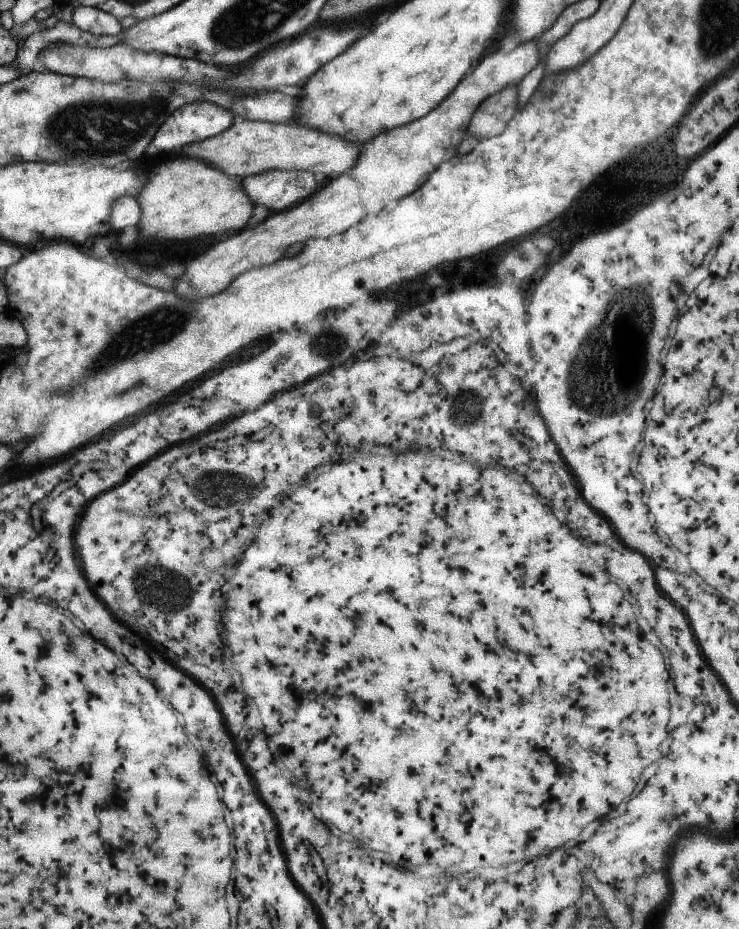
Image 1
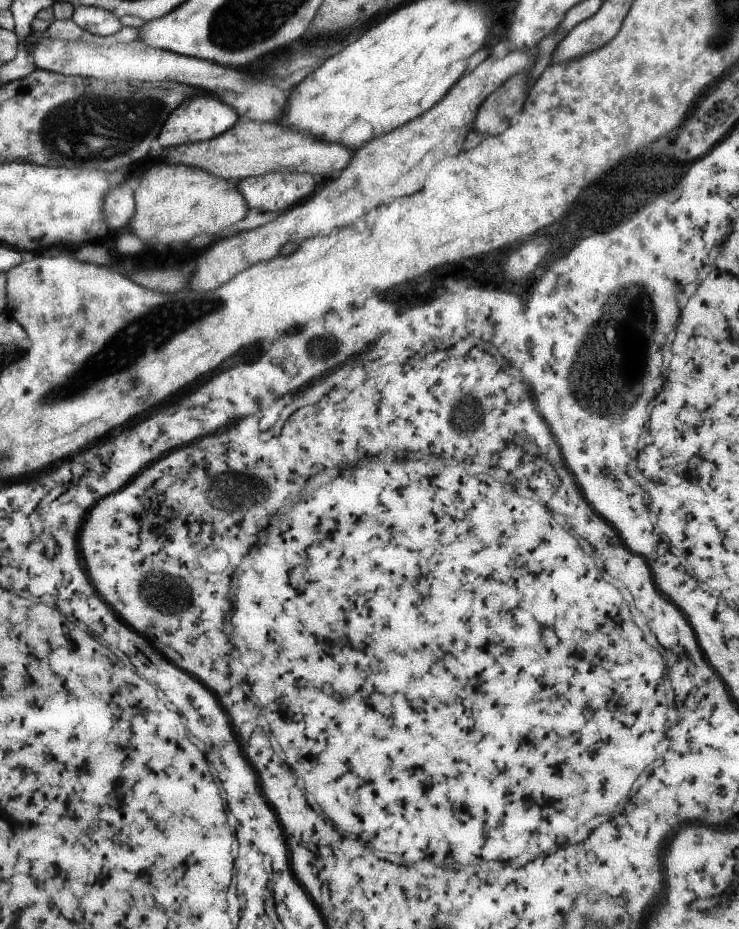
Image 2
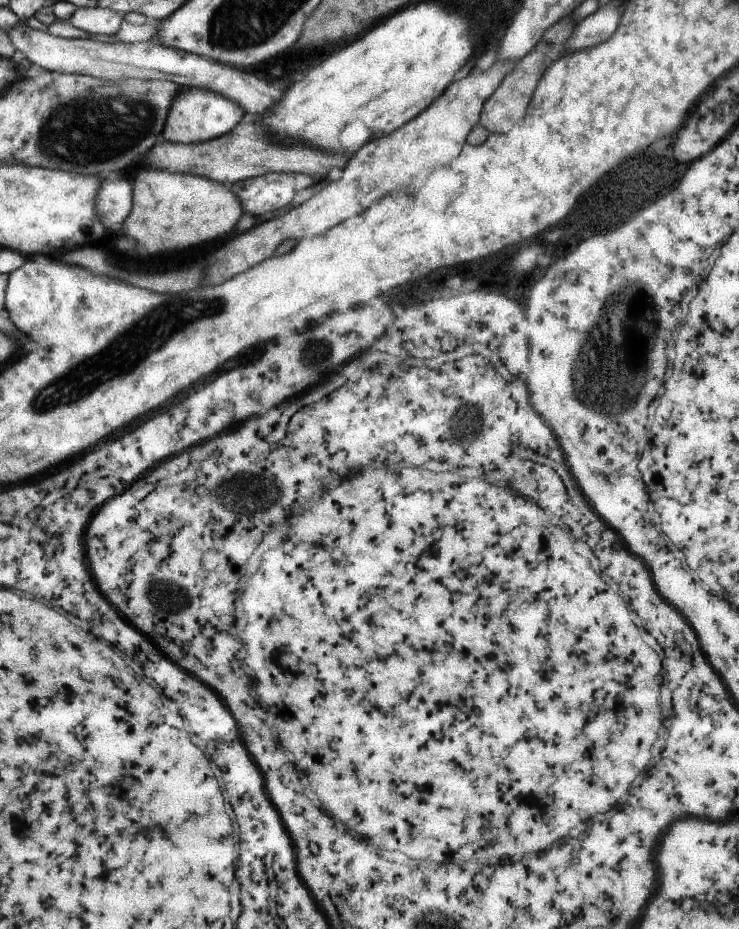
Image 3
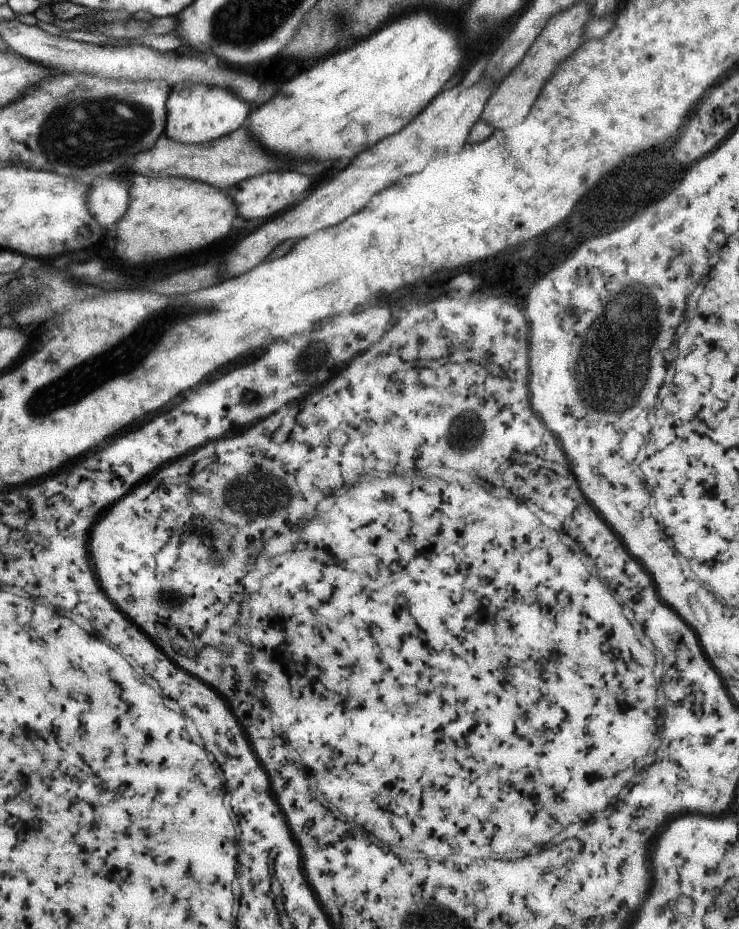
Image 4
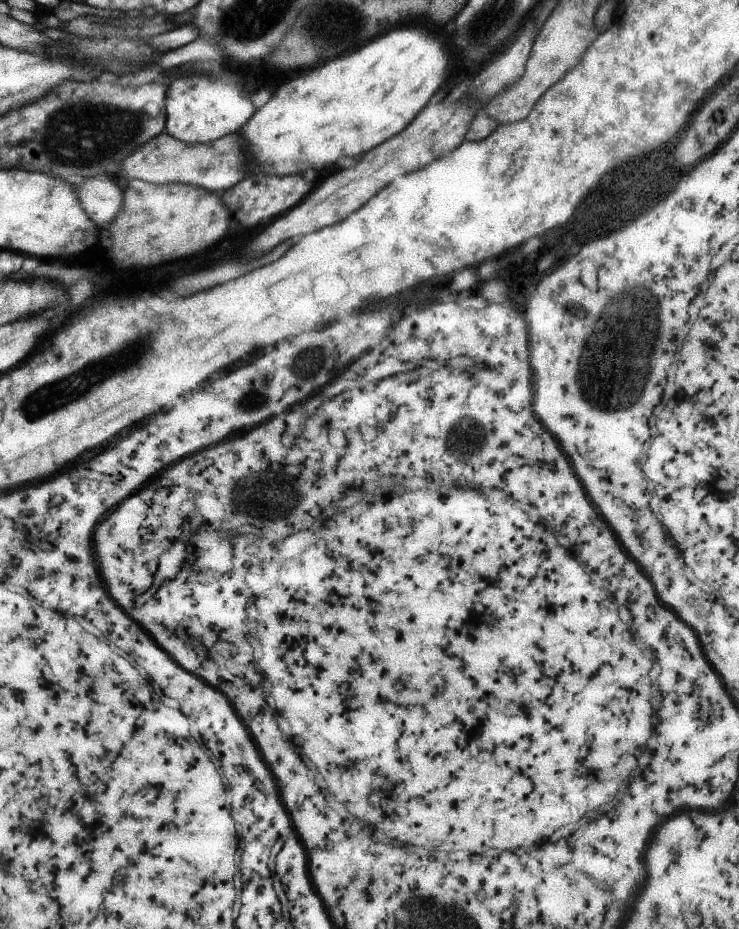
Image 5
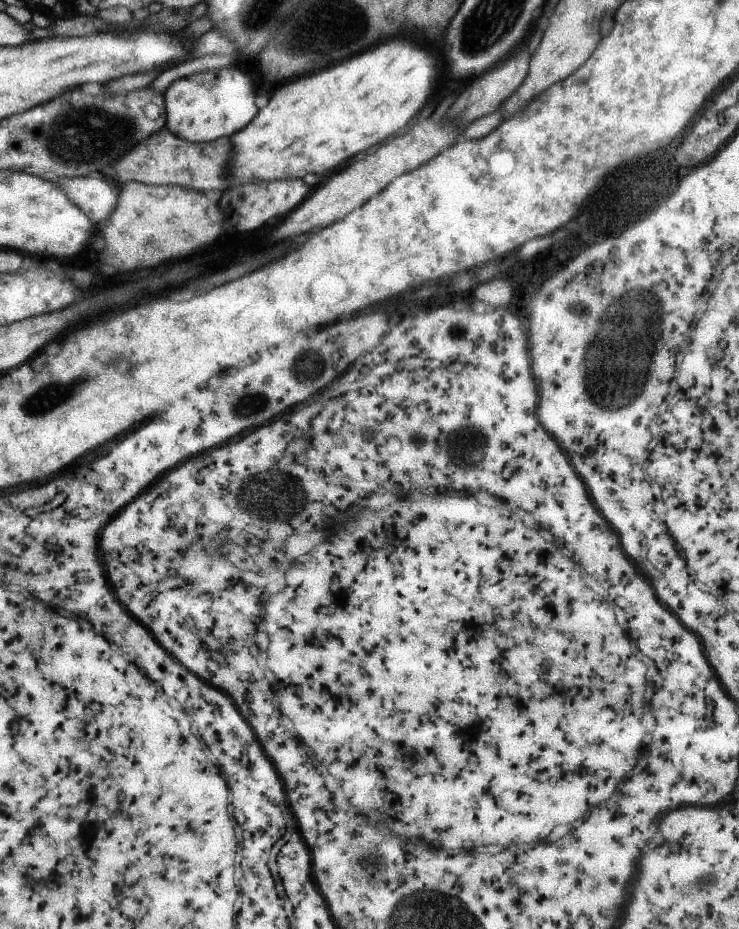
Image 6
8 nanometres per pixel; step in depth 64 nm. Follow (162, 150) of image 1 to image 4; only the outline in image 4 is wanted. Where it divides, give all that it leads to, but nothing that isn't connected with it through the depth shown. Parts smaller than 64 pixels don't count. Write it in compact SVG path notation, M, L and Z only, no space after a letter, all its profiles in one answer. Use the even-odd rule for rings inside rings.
M189 82L175 84L169 92L169 98L165 102L166 126L162 134L171 140L180 143L203 144L218 139L220 136L229 134L245 124L245 118L251 114L251 108L247 101L237 96L233 91L225 87L209 86L203 83Z

